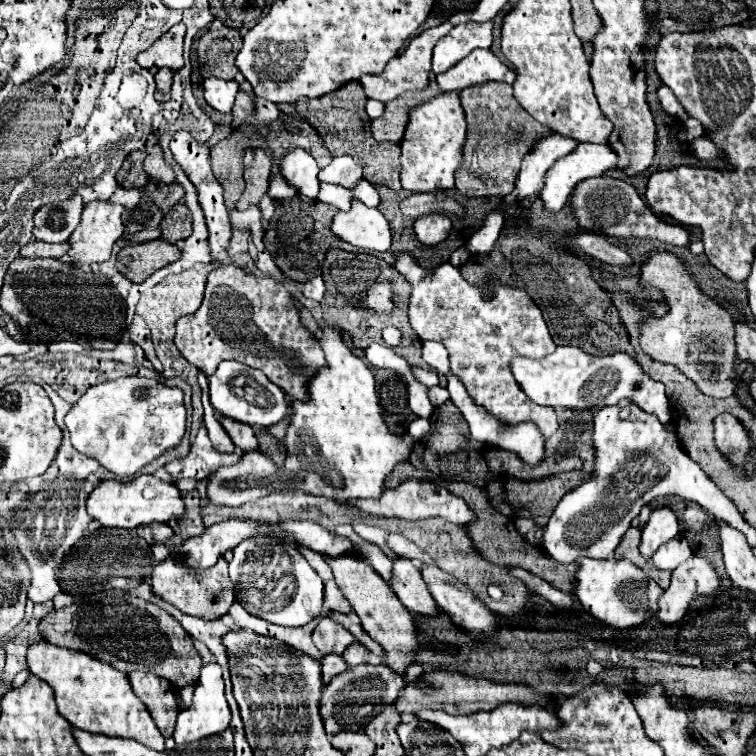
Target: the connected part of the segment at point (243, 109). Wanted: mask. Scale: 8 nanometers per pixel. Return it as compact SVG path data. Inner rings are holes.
M240 91L240 95L236 97L236 103L234 103L234 109L232 109L232 115L234 115L234 127L240 127L242 123L246 123L246 119L252 115L252 109L254 109L254 103L250 101L250 97Z

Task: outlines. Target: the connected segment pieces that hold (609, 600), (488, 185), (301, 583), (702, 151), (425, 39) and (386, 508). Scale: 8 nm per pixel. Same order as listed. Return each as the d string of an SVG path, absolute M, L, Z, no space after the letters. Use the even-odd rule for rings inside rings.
M582 557L576 559L576 565L578 569L574 573L574 581L576 581L574 595L578 597L584 611L590 613L600 623L612 629L630 629L630 627L644 625L650 617L656 615L658 597L664 593L664 589L630 561L626 559L596 561L596 559Z
M486 83L480 87L468 87L460 93L464 115L468 121L468 139L464 145L464 163L456 171L456 189L464 197L492 197L510 195L516 187L520 161L528 155L536 141L552 135L554 131L532 119L514 101L512 85Z
M296 553L296 563L302 563L302 573L296 575L296 593L274 611L260 613L260 617L284 625L284 627L302 627L312 619L320 617L324 603L324 583L316 571L308 565L304 557Z
M702 135L700 139L696 139L694 143L692 143L692 147L694 147L694 155L698 157L698 159L720 159L720 147L716 145L716 143L712 143L706 135Z
M442 23L438 27L430 27L426 29L424 33L420 33L418 37L414 37L410 41L410 45L406 47L404 53L396 55L394 59L391 59L384 69L382 75L366 75L364 79L360 79L360 83L364 85L364 91L370 99L376 99L376 101L382 101L382 103L388 103L396 97L400 97L402 93L408 93L408 91L424 91L428 87L428 73L432 71L432 51L436 41L440 37L444 37L444 33L448 33L452 29L450 23Z
M408 479L404 483L400 483L396 489L386 489L384 495L380 499L358 499L354 503L358 509L378 515L378 517L400 517L400 519L428 519L428 517L442 517L446 521L452 521L456 525L470 525L476 521L474 511L468 507L468 503L450 493L448 489L432 483L432 481L418 481L418 479Z

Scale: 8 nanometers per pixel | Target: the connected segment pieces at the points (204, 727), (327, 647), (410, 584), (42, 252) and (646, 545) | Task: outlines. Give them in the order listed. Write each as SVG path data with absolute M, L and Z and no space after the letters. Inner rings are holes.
M210 663L210 665L204 665L202 667L198 685L194 689L198 689L198 693L194 695L192 703L188 707L184 707L182 713L178 715L178 723L176 723L176 729L174 729L174 735L172 735L178 745L192 743L192 741L198 741L198 739L216 735L216 733L224 731L230 725L230 709L228 709L226 697L222 695L222 691L218 691L218 693L212 691L212 689L224 689L222 669L216 663ZM214 683L218 683L218 687L214 687ZM216 697L220 697L220 699L216 699Z
M328 617L320 619L312 639L314 639L316 647L322 651L322 655L330 655L330 653L342 655L346 651L346 647L354 643L352 633Z
M400 557L394 563L394 577L392 577L392 589L402 601L406 609L410 609L414 615L420 617L436 617L440 615L440 609L436 601L432 599L420 569L410 561Z
M32 239L28 245L24 245L20 249L20 253L22 253L22 257L56 257L56 259L64 259L68 249L70 249L70 243L52 245L52 243Z
M664 507L652 511L648 525L642 529L642 545L640 545L642 555L652 557L662 543L678 537L678 533L680 533L680 525L672 509Z

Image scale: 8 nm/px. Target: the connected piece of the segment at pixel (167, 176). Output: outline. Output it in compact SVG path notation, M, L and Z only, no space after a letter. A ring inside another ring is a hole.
M152 133L148 135L148 141L146 141L146 161L144 161L144 169L146 173L152 177L152 179L158 179L158 181L164 181L164 183L170 183L176 179L176 173L174 169L164 161L164 153L162 153L162 147L158 143L158 137Z

